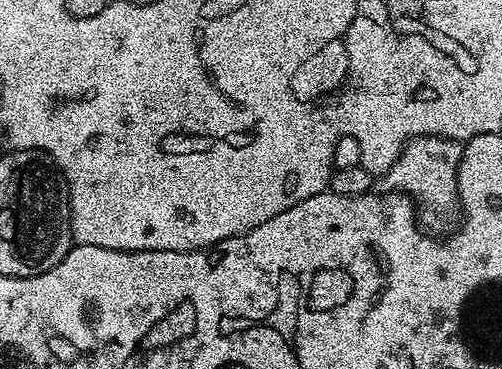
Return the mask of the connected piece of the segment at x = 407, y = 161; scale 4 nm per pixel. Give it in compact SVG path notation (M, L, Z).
M432 134L424 138L413 138L404 146L401 156L397 156L395 163L382 174L382 189L407 195L415 203L421 215L422 225L428 231L450 231L456 225L457 215L461 210L457 172L462 155L463 143L452 138L438 138Z

